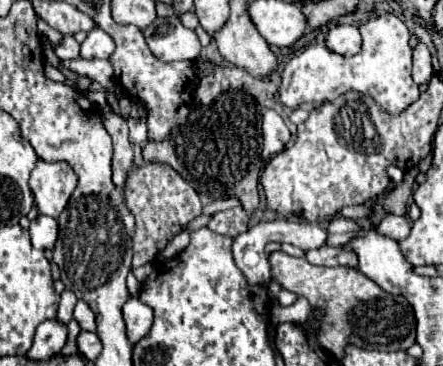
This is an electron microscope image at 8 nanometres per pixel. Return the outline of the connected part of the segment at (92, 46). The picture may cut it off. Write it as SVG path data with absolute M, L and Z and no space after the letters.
M95 27L81 43L81 59L107 59L113 53L113 49L113 39L105 31Z

